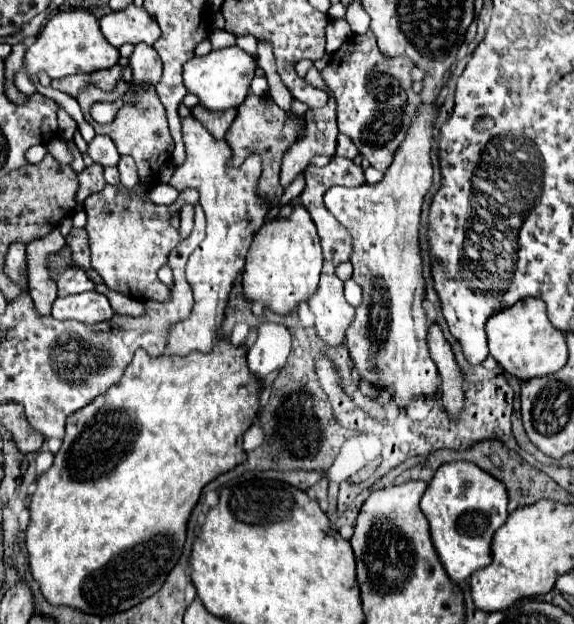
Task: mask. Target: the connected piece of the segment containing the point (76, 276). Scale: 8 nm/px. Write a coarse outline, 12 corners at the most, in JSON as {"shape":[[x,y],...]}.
{"shape":[[69,263],[57,279],[57,296],[79,293],[80,288],[95,288],[81,269]]}

